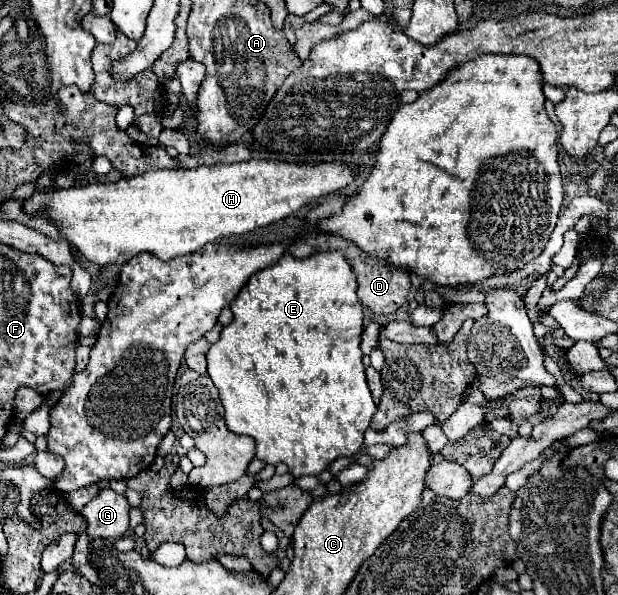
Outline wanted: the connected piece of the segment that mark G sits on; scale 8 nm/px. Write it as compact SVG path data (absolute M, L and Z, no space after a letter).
M101 488L81 514L87 520L87 534L91 538L117 540L129 530L129 502L111 488Z

